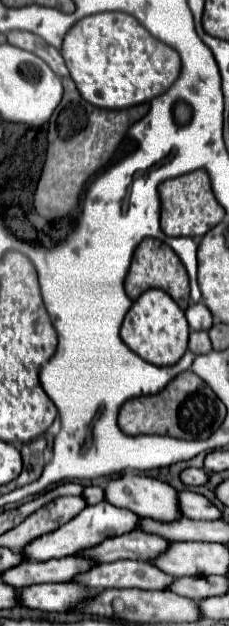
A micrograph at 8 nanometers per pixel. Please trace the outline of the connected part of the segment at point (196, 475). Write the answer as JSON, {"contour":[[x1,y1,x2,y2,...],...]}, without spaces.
{"contour":[[187,468,187,470,181,472,181,480,187,486,203,486,203,484,207,484,209,476,211,474,205,468]]}

